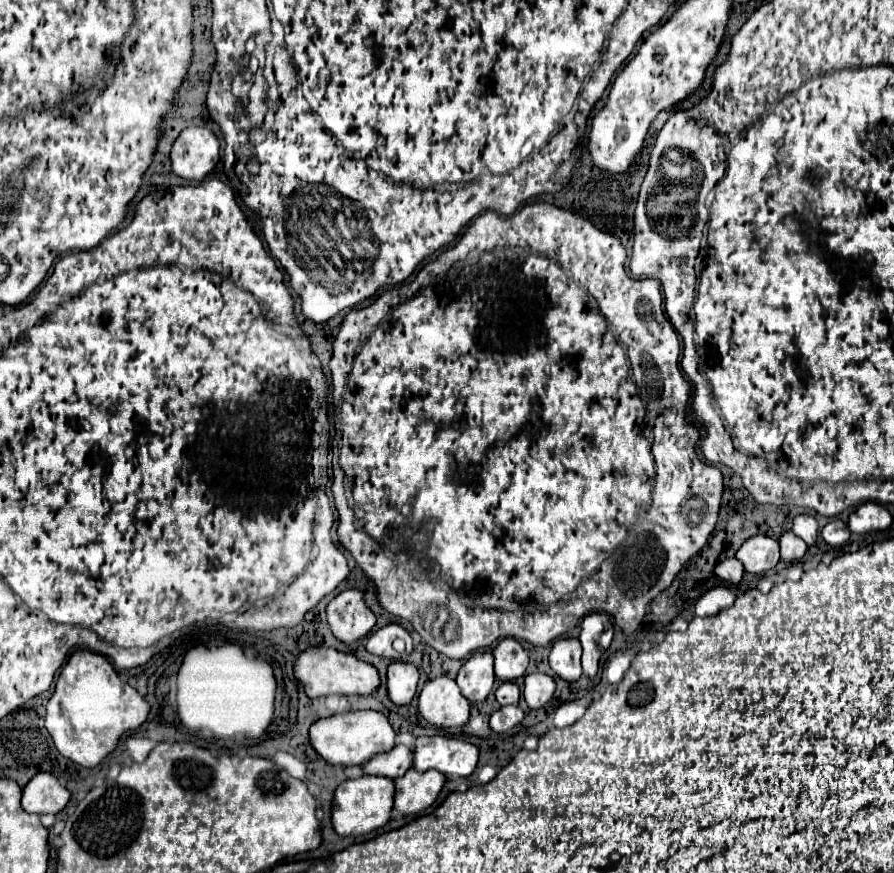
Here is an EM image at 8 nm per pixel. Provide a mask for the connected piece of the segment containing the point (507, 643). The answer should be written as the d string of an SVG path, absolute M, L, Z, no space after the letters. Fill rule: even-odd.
M503 638L495 648L495 678L499 682L513 682L525 676L529 656L515 638Z

